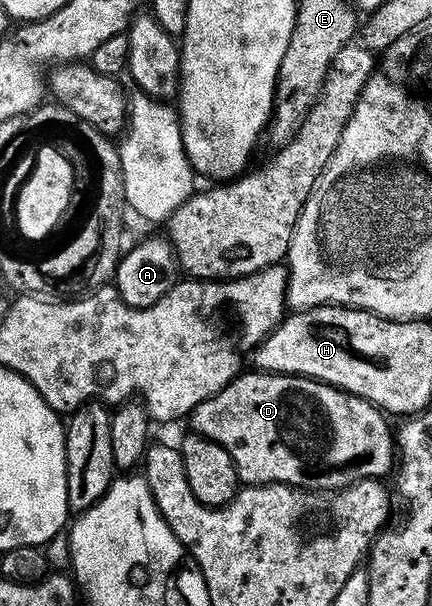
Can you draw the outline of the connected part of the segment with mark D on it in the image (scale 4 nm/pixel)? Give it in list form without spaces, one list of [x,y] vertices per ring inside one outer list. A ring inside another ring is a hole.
[[[245,370],[233,377],[226,388],[220,388],[209,400],[193,409],[187,417],[188,423],[193,423],[192,431],[198,436],[206,436],[208,440],[219,442],[227,454],[231,454],[231,462],[235,462],[238,481],[245,486],[259,484],[290,484],[292,488],[305,488],[308,492],[335,492],[338,488],[345,488],[351,482],[385,478],[390,475],[395,464],[395,432],[389,429],[390,417],[380,408],[359,398],[350,392],[339,390],[335,386],[325,384],[321,380],[312,380],[306,376],[285,376],[281,372],[262,372],[260,370]]]

